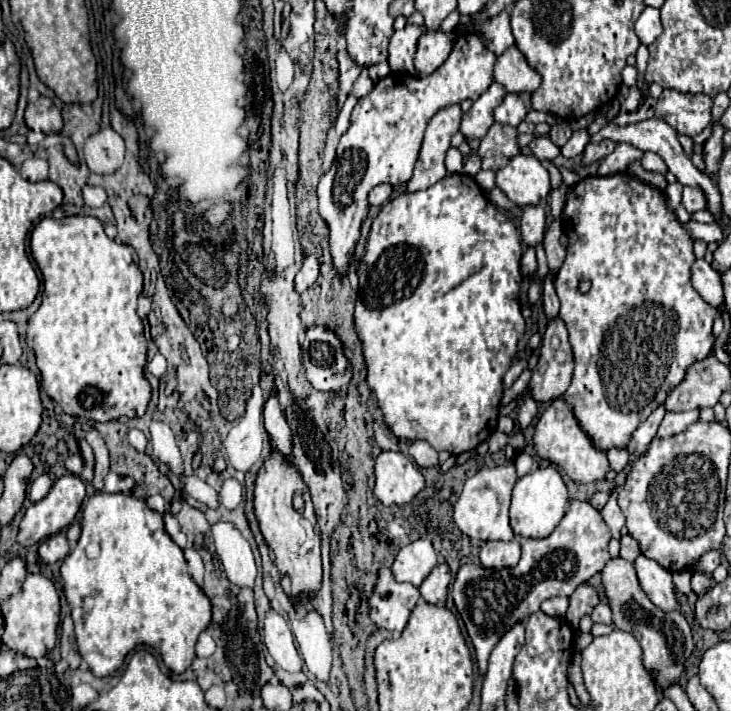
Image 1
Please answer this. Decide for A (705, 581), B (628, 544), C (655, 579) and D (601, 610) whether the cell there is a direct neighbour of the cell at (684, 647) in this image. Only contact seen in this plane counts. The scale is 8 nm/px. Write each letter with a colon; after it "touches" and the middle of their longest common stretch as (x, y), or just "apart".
A: apart
B: touches (625, 559)
C: touches (647, 595)
D: touches (612, 613)

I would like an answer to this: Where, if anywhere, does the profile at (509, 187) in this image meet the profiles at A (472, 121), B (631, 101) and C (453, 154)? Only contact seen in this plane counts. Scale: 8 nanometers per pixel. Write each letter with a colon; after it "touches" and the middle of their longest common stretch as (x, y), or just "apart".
A: apart
B: apart
C: apart

